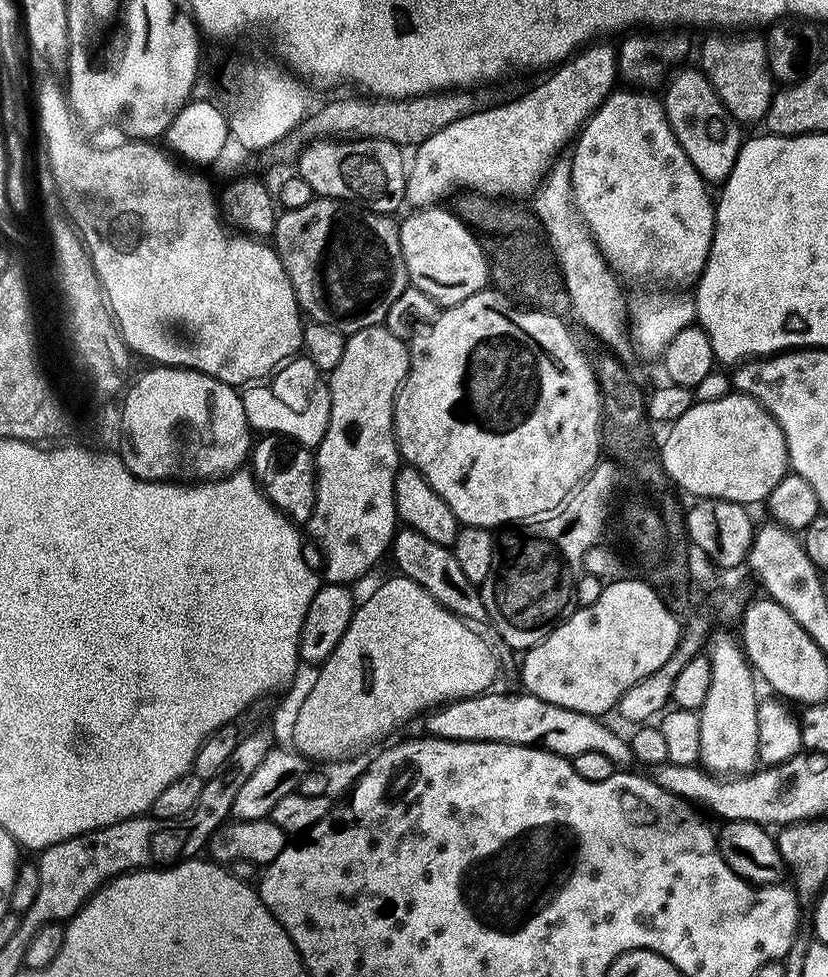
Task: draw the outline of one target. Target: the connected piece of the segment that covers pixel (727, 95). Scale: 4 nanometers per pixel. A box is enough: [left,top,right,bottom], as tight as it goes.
[698,35,774,125]

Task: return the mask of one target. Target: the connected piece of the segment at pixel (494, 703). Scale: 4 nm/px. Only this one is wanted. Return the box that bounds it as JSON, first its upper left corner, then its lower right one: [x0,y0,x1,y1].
[423,694,633,766]

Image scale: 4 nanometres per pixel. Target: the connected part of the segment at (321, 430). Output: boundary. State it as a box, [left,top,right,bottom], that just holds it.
[243,358,330,450]

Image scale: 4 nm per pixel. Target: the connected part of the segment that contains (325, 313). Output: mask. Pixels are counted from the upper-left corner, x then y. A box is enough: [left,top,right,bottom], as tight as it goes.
[274,196,410,334]

